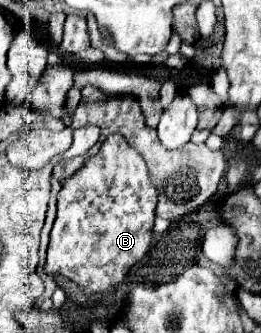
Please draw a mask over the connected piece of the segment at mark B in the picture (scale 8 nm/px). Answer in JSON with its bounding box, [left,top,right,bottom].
[44,135,158,295]

